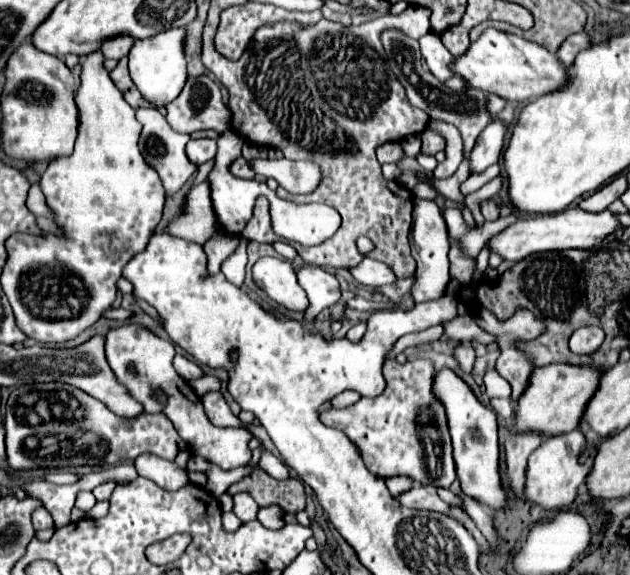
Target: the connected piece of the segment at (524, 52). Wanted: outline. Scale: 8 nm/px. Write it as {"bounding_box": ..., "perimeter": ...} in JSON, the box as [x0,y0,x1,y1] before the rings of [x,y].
{"bounding_box":[451,28,567,102],"perimeter":[[[485,28],[483,34],[471,42],[465,54],[455,56],[451,66],[471,88],[479,88],[489,94],[497,94],[505,100],[529,102],[543,94],[549,94],[567,82],[567,68],[557,62],[555,54],[549,54],[543,46],[519,38],[509,32],[499,32],[495,28]]]}

